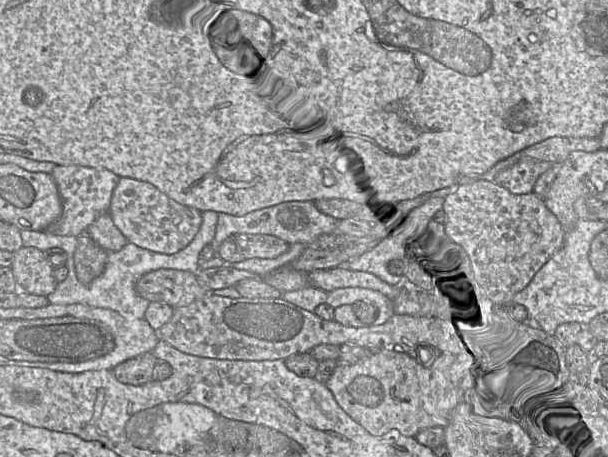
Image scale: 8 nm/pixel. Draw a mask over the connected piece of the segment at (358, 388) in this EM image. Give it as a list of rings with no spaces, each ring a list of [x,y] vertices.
[[[400,348],[370,351],[354,364],[338,362],[325,384],[340,407],[371,435],[382,436],[396,429],[414,437],[428,427],[445,428],[451,412],[483,388],[463,375],[459,354],[442,352],[430,367],[425,367]]]

